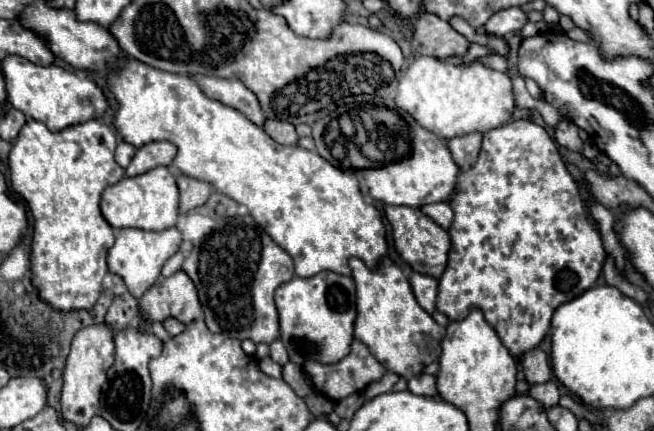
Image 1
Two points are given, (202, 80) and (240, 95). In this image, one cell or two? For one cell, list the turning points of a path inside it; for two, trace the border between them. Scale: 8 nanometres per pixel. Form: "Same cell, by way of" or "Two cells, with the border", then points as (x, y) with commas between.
Same cell, by way of (221, 87)

